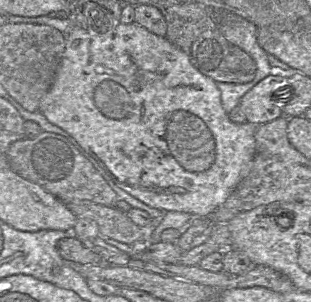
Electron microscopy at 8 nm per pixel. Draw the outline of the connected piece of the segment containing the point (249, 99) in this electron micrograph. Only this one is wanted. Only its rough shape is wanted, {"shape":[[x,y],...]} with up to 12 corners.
{"shape":[[268,75],[241,98],[247,122],[283,115],[287,78]]}

